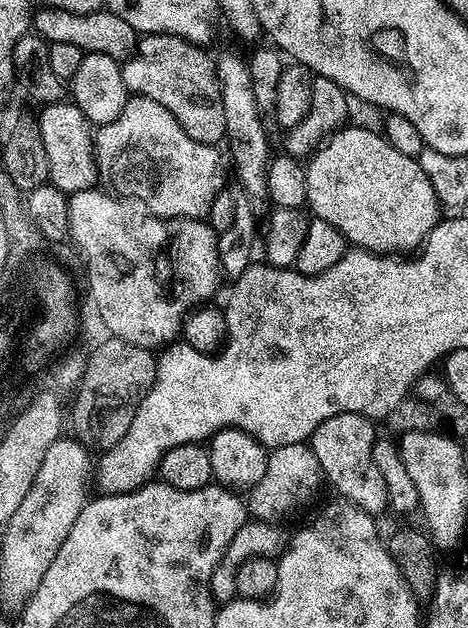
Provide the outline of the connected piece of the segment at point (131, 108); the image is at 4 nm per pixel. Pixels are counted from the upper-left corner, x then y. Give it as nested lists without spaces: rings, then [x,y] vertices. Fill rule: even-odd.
[[[136,95],[130,96],[129,102],[123,107],[123,115],[100,126],[93,139],[93,157],[97,160],[100,184],[116,196],[128,199],[144,207],[152,216],[162,219],[208,218],[211,203],[215,203],[215,195],[219,195],[219,191],[226,184],[225,177],[221,174],[220,152],[222,150],[218,146],[191,139],[191,135],[183,131],[175,115],[167,111],[167,107],[155,103],[155,99]]]

